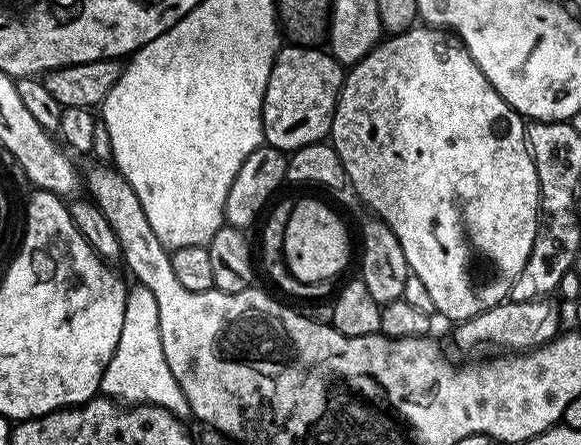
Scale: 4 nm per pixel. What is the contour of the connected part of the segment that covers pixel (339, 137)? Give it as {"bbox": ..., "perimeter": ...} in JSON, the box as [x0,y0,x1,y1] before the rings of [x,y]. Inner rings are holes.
{"bbox":[329,24,541,324],"perimeter":[[[415,24],[402,34],[392,34],[380,41],[356,66],[346,71],[335,105],[335,115],[331,117],[329,141],[337,156],[341,156],[350,189],[355,189],[356,196],[371,209],[370,213],[374,217],[393,228],[393,236],[397,236],[401,252],[405,252],[408,271],[415,274],[421,284],[425,284],[440,315],[443,313],[445,317],[452,318],[452,323],[458,324],[477,317],[498,302],[508,301],[513,284],[517,276],[521,276],[521,268],[525,268],[525,260],[529,260],[529,252],[533,252],[535,238],[539,235],[541,211],[537,168],[531,159],[531,149],[527,146],[527,128],[523,115],[505,104],[497,88],[489,84],[485,72],[477,68],[473,56],[469,56],[463,43],[454,34],[442,28]]]}

